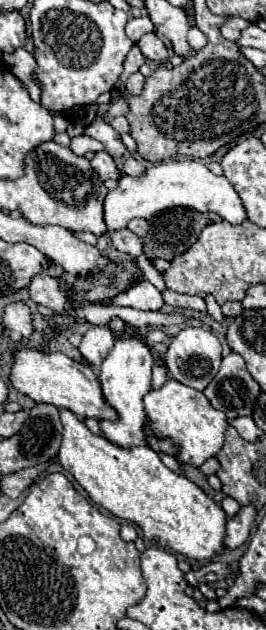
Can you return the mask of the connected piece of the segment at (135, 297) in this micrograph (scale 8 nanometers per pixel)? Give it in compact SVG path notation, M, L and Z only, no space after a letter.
M141 277L131 283L131 287L119 295L115 295L107 305L117 307L133 307L143 311L157 311L163 305L161 293L153 285L141 285Z

